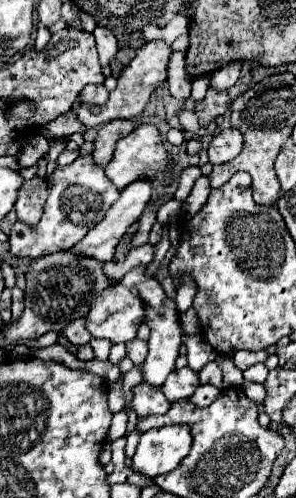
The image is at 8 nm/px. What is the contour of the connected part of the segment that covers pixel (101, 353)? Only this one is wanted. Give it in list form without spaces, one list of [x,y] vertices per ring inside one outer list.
[[[93,338],[89,344],[91,344],[97,360],[107,360],[109,350],[111,350],[111,346],[113,346],[109,340],[95,340],[95,338]]]

